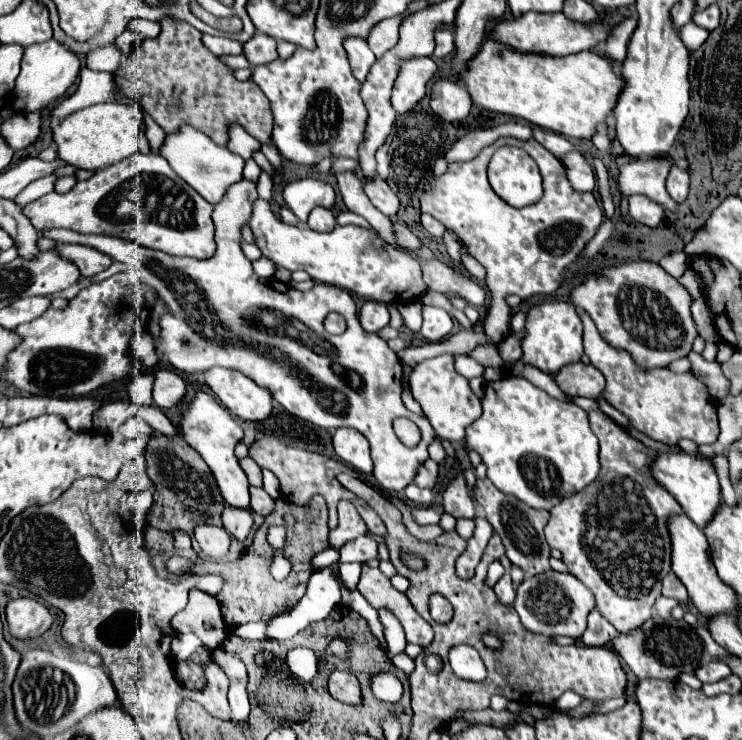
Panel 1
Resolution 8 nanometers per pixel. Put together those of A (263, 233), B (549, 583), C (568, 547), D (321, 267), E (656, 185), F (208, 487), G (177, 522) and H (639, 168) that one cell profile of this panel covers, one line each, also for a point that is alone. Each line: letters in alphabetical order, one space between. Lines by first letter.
A D
B
C
E H
F G

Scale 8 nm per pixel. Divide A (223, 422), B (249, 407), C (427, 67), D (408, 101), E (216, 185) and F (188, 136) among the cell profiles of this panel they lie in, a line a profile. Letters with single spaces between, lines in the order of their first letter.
A
B
C D
E F

